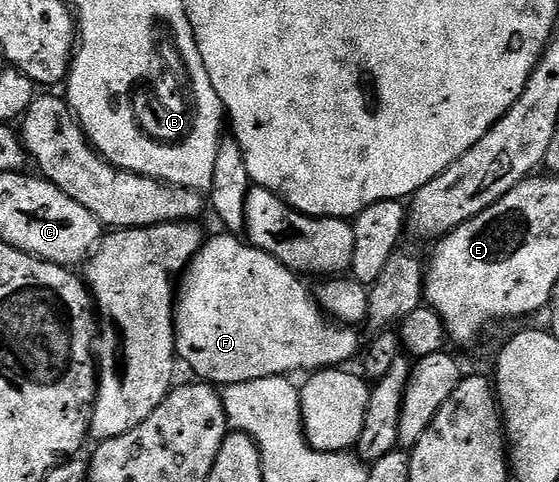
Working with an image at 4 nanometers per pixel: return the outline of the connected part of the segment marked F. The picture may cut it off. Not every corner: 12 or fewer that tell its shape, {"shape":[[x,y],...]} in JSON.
{"shape":[[208,236],[177,285],[175,352],[216,387],[346,366],[304,278]]}

